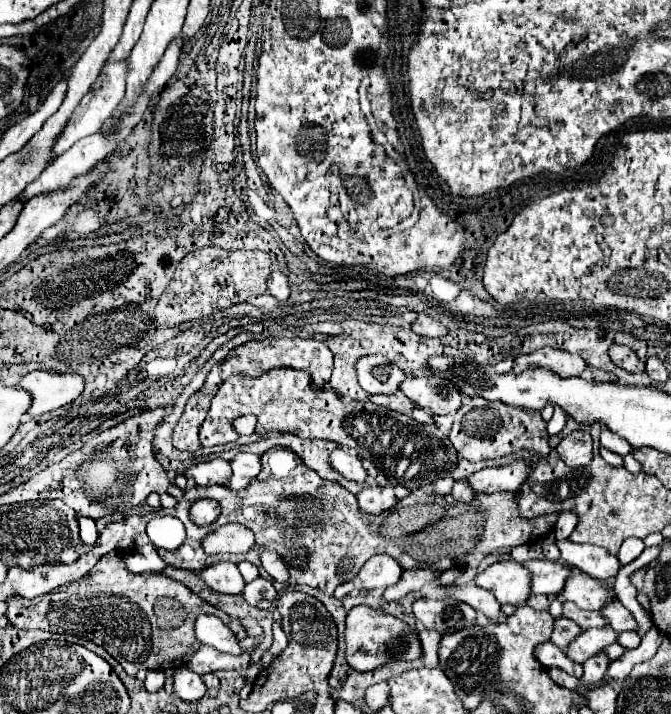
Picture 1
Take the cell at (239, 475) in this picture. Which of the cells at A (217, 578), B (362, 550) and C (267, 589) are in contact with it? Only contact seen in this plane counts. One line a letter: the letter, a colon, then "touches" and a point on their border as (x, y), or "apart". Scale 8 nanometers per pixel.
A: apart
B: touches (250, 481)
C: apart

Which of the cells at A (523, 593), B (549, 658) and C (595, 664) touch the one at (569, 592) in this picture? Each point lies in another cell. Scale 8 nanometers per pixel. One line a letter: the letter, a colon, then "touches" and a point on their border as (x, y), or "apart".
A: apart
B: apart
C: apart

